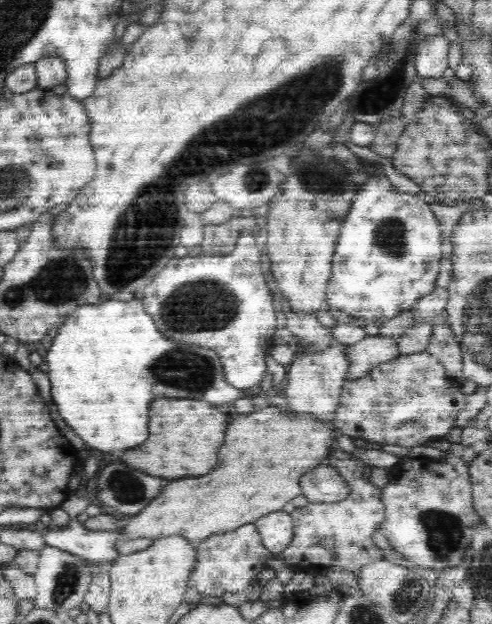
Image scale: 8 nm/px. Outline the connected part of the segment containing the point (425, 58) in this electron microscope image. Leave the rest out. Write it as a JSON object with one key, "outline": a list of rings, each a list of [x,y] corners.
{"outline":[[[444,35],[427,36],[415,50],[415,67],[420,78],[442,78],[448,68],[449,44]]]}

